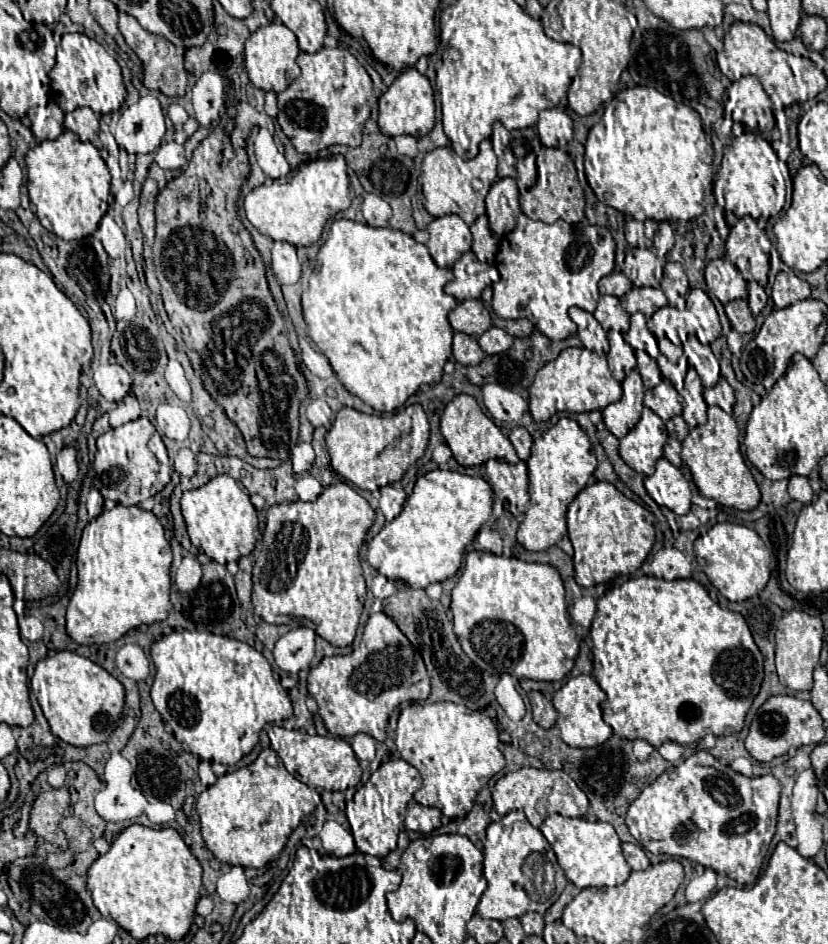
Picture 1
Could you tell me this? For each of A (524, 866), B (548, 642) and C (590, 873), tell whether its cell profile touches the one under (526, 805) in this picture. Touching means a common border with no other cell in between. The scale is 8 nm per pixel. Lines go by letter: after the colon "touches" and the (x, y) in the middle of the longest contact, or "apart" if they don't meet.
A: touches (525, 816)
B: apart
C: touches (559, 814)

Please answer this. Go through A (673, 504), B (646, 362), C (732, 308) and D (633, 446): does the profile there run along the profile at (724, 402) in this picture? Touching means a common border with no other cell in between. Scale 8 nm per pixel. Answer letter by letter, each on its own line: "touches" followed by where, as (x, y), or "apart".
A: apart
B: apart
C: apart
D: apart

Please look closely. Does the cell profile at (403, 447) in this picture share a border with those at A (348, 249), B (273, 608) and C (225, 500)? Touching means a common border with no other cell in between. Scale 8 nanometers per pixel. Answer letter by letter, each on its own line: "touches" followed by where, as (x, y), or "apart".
A: touches (391, 412)
B: touches (349, 483)
C: apart

